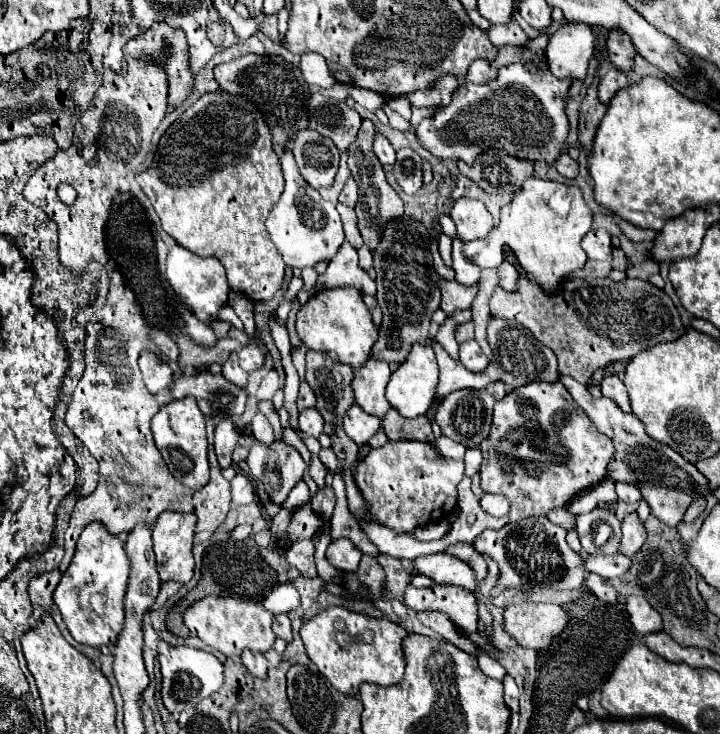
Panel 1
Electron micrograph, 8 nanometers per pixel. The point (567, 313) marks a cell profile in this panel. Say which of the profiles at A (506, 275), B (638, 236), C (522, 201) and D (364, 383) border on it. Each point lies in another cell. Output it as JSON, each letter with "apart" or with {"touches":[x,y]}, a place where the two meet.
{"A":{"touches":[511,290]},"B":"apart","C":{"touches":[542,287]},"D":"apart"}

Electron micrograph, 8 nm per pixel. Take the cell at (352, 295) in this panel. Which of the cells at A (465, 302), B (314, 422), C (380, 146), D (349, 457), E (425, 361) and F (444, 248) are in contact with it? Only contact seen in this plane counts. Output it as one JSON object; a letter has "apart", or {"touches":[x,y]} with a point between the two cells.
{"A":"apart","B":"apart","C":"apart","D":{"touches":[331,357]},"E":"apart","F":"apart"}

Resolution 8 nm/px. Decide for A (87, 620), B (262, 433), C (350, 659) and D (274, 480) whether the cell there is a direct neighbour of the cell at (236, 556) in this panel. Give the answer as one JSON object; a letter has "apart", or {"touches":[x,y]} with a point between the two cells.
{"A":"apart","B":"apart","C":"apart","D":"apart"}

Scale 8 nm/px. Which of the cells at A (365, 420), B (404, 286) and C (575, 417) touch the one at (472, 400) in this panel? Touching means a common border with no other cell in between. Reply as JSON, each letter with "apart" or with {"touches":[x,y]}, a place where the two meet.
{"A":"apart","B":"apart","C":{"touches":[492,419]}}

